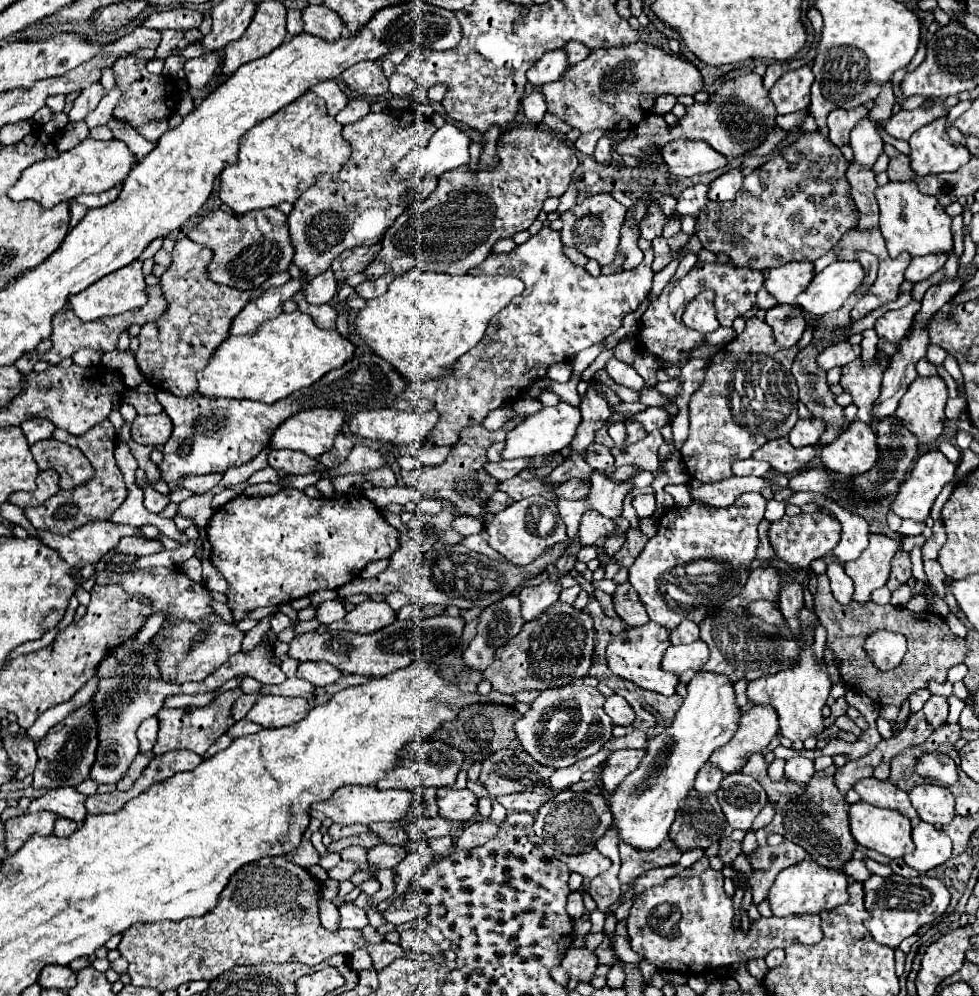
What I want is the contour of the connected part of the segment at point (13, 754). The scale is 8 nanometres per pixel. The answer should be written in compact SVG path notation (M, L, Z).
M7 735L3 739L3 749L7 749L11 767L17 767L15 773L19 773L19 775L33 773L33 769L37 765L37 753L35 753L35 743L31 739Z

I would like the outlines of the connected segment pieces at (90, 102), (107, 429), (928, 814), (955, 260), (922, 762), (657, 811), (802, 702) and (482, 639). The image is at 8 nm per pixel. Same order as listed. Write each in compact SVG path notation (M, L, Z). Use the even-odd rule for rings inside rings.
M101 83L91 85L83 93L79 93L79 97L75 99L71 111L67 113L69 121L83 121L87 117L87 113L97 107L97 103L103 99L103 95L105 95L105 89L103 89Z
M101 421L99 425L91 427L89 433L83 433L79 437L71 437L65 431L57 431L53 435L59 441L69 441L73 445L77 445L85 457L89 459L93 469L95 469L95 477L89 479L83 487L75 487L71 491L63 491L59 489L51 499L47 499L41 507L29 507L25 509L29 521L33 523L35 529L43 529L43 531L57 531L61 535L71 533L73 529L89 523L89 521L107 521L111 517L111 513L125 501L127 497L127 487L123 481L123 473L119 471L117 463L115 463L115 445L117 445L117 433L115 427L111 425L111 421Z
M921 783L909 791L911 805L919 817L931 825L947 825L955 817L955 797L943 785Z
M949 251L945 265L943 265L943 269L937 275L945 275L947 279L951 279L951 277L957 275L957 269L959 269L959 257L955 257L953 251Z
M925 753L919 759L917 771L923 777L933 777L937 781L941 781L943 785L953 785L957 783L957 769L951 757L941 755L941 753Z
M695 673L695 679L687 685L687 695L679 711L675 713L675 719L665 733L649 739L649 745L645 749L645 757L639 763L639 767L629 773L623 783L611 793L609 797L609 811L613 815L613 821L609 829L617 829L619 841L631 845L633 849L657 849L669 835L669 827L675 819L679 801L687 797L687 793L693 789L693 781L701 767L709 761L711 753L721 749L737 731L737 723L741 719L741 709L735 705L735 691L731 681L725 675L717 673Z
M805 631L803 639L805 639L805 649L801 649L801 659L795 669L787 669L787 671L771 675L771 677L761 677L747 685L747 699L753 705L771 705L779 717L779 735L783 735L791 741L795 741L795 739L805 741L807 737L817 737L819 733L825 731L821 709L827 703L827 697L831 691L825 663L817 663L813 659L811 631Z
M507 595L481 613L477 635L463 651L465 669L485 671L491 665L495 651L507 645L507 641L511 641L511 637L515 637L521 631L523 617L519 609L519 599Z

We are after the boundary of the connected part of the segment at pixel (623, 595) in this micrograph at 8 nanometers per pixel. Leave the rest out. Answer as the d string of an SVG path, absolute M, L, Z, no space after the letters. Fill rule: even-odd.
M621 583L617 585L615 593L613 593L613 607L617 611L617 615L629 625L629 627L637 627L637 625L645 625L649 623L649 617L645 613L645 607L641 605L635 589L629 583Z

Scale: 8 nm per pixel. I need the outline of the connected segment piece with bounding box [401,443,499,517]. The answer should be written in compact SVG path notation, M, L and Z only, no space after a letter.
M459 443L457 445L457 453L451 451L445 459L443 465L437 465L437 467L425 467L425 465L417 465L417 469L413 471L401 471L401 479L407 487L413 487L417 489L421 495L425 497L431 497L431 495L437 495L441 499L447 499L453 507L459 509L459 513L463 515L475 515L479 517L483 513L481 509L481 503L487 501L499 481L495 481L495 477L491 477L485 469L483 469L483 463L485 463L485 451L479 449L479 447L467 447L465 443Z

